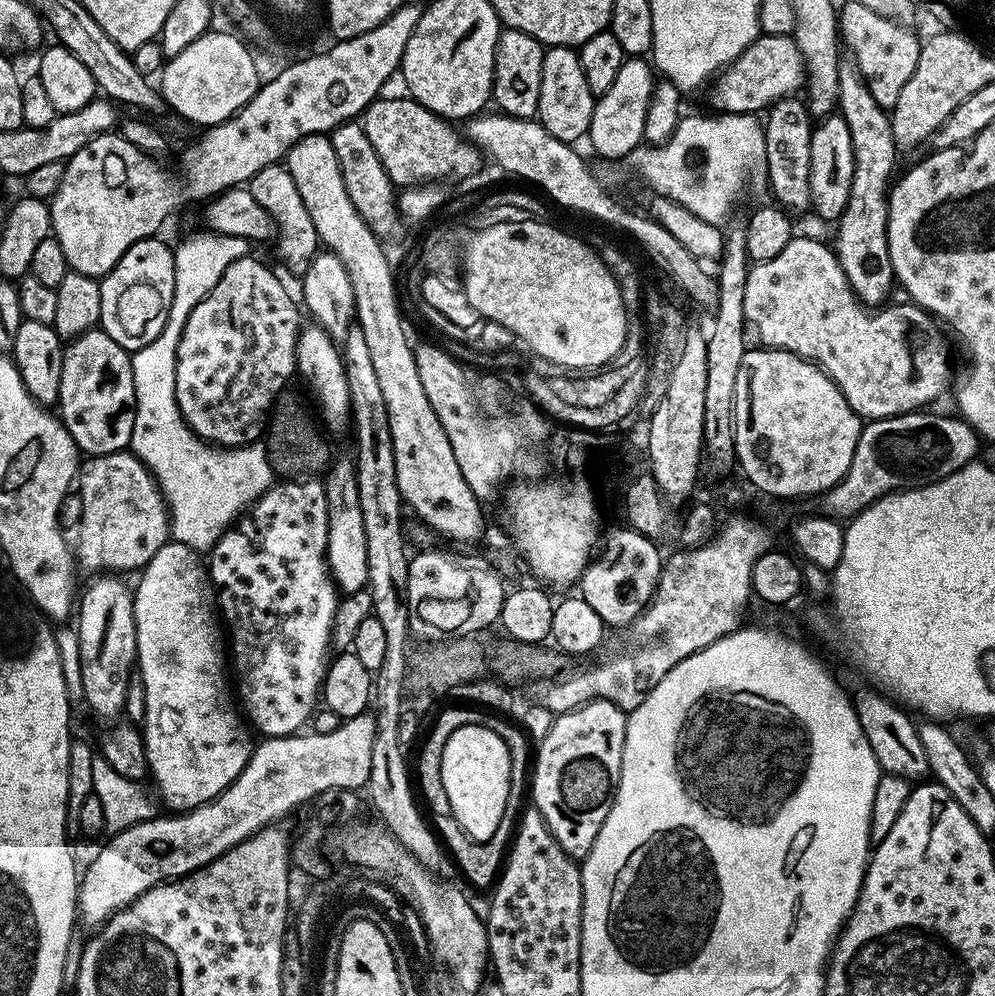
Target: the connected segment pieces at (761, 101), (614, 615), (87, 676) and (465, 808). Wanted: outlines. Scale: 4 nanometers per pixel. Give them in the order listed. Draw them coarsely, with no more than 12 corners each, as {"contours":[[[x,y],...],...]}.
{"contours":[[[761,34],[711,85],[713,109],[760,114],[796,96],[804,59]],[[631,526],[603,537],[578,581],[609,629],[635,625],[662,567]],[[100,574],[74,624],[93,717],[124,712],[138,664],[134,596]],[[485,725],[458,726],[440,759],[451,816],[498,830],[514,757]]]}

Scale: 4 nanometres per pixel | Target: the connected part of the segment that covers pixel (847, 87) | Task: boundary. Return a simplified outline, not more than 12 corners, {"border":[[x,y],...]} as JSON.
{"border":[[852,62],[838,112],[856,165],[834,251],[856,299],[892,284],[888,197],[898,149],[889,113]]}

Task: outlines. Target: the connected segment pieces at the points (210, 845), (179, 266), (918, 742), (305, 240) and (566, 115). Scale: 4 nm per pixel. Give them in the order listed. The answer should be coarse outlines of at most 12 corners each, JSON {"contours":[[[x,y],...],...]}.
{"contours":[[[375,715],[261,739],[210,802],[113,835],[79,877],[99,928],[323,791],[363,789]],[[250,241],[174,248],[162,334],[131,353],[130,445],[175,543],[210,550],[274,483],[263,443],[213,446],[176,401],[190,310]],[[883,691],[854,707],[875,767],[909,782],[930,771],[917,721]],[[283,163],[246,187],[276,224],[274,245],[296,275],[318,253],[310,210]],[[549,47],[536,111],[559,140],[587,137],[597,97],[579,51]]]}

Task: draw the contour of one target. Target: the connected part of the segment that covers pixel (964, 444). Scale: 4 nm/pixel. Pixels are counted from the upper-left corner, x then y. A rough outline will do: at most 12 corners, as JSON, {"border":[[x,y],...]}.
{"border":[[928,411],[867,421],[823,511],[851,518],[973,463],[975,430]]}

